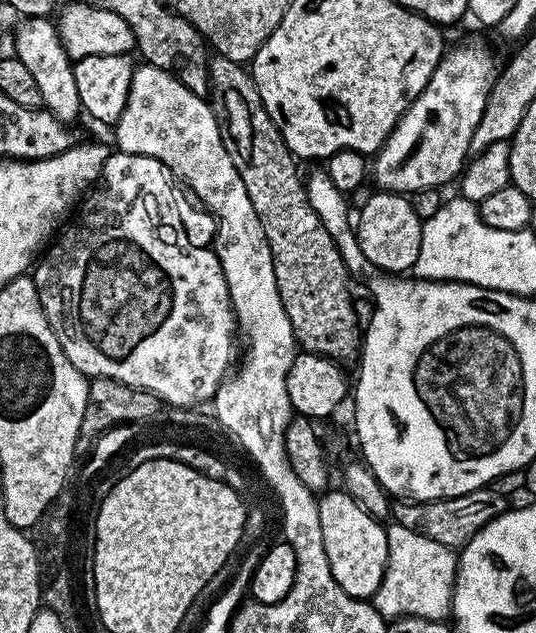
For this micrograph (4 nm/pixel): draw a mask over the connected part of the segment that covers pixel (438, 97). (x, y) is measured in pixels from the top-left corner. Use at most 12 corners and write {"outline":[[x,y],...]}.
{"outline":[[482,45],[443,52],[372,157],[379,190],[461,174],[494,86]]}

